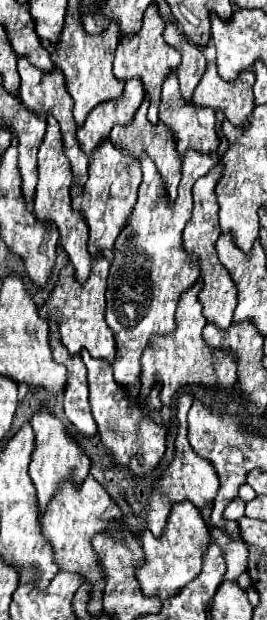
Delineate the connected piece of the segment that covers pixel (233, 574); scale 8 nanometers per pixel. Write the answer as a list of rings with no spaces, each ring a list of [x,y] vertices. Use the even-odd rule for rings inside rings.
[[[210,531],[212,535],[212,541],[216,541],[222,551],[226,553],[226,575],[224,579],[226,581],[232,581],[232,579],[238,579],[244,571],[246,571],[246,565],[248,565],[248,547],[246,545],[232,545],[232,541],[222,533],[222,531]]]

